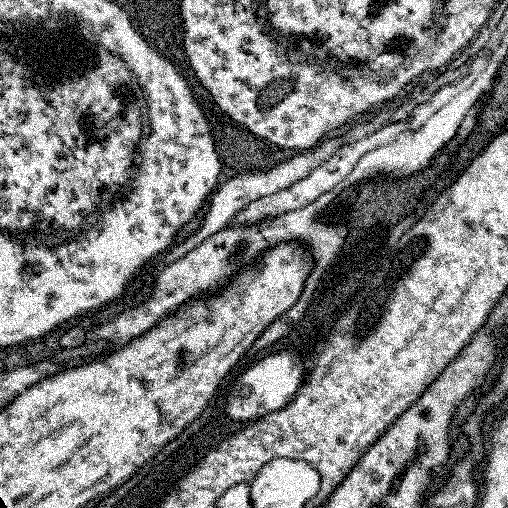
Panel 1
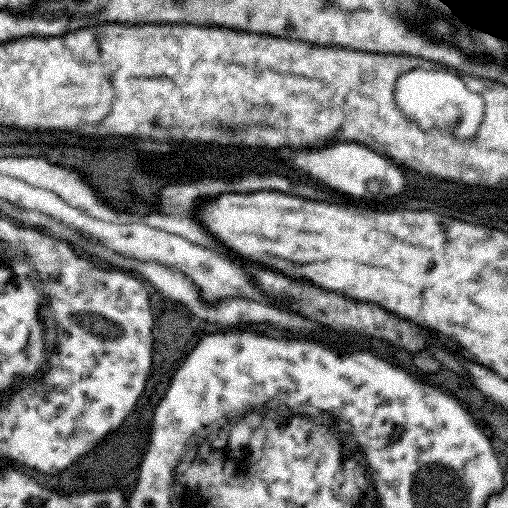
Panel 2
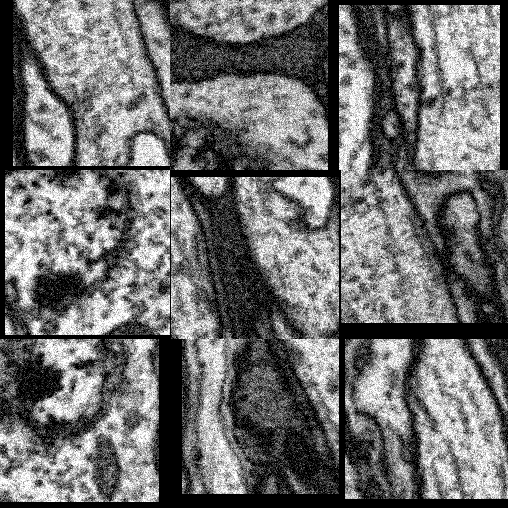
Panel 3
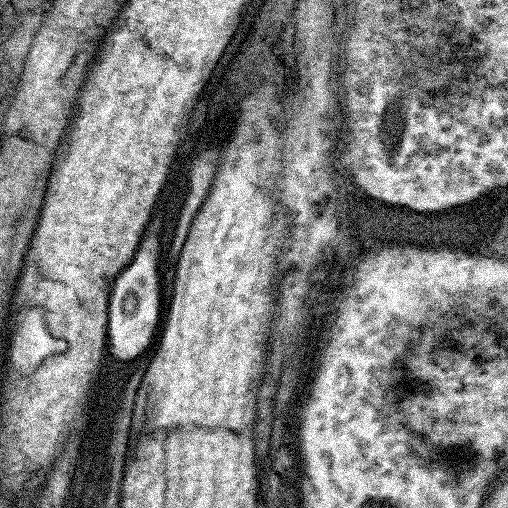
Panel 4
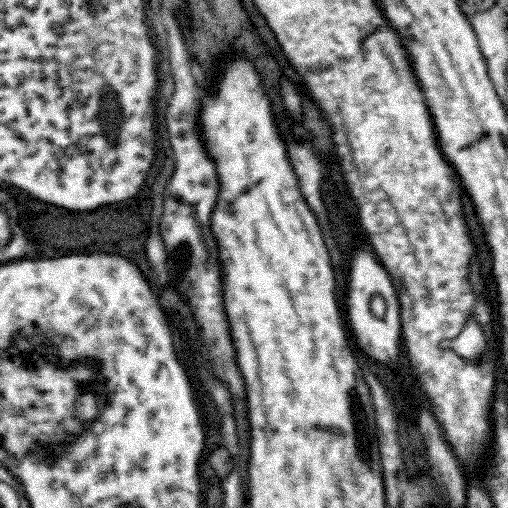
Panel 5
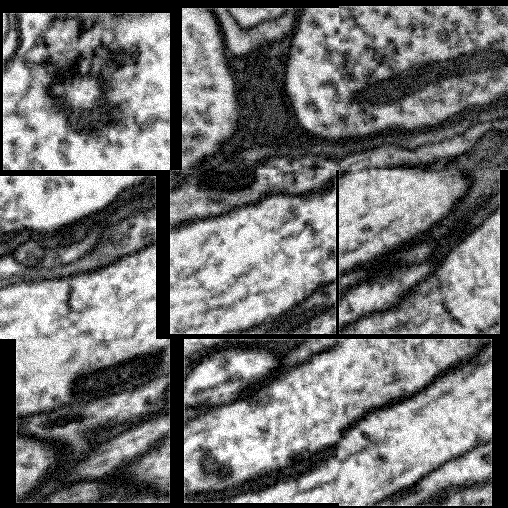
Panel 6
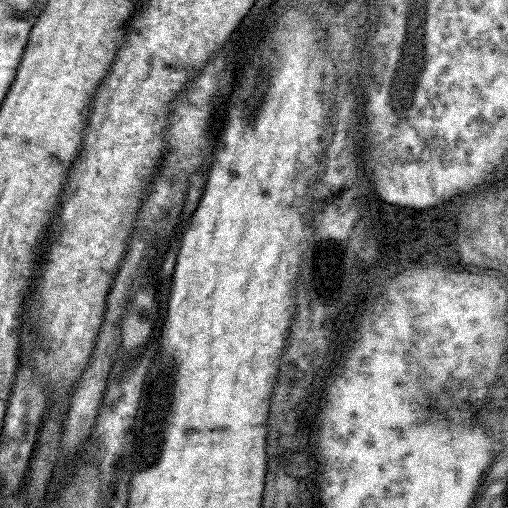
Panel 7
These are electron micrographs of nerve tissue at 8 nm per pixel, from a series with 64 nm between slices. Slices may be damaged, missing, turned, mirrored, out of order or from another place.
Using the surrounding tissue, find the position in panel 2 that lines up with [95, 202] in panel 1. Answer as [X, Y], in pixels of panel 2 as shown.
[299, 416]

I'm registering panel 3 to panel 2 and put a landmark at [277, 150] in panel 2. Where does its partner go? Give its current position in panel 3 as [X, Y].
[31, 55]

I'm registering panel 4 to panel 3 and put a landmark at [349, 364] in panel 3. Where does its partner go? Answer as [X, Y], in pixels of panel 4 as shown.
[333, 205]

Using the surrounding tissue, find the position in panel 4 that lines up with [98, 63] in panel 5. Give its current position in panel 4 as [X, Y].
[409, 63]

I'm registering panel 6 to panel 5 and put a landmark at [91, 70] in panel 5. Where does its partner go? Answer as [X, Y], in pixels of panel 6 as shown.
[412, 71]

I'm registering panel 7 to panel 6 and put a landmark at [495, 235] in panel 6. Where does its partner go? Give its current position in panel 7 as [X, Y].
[231, 5]

